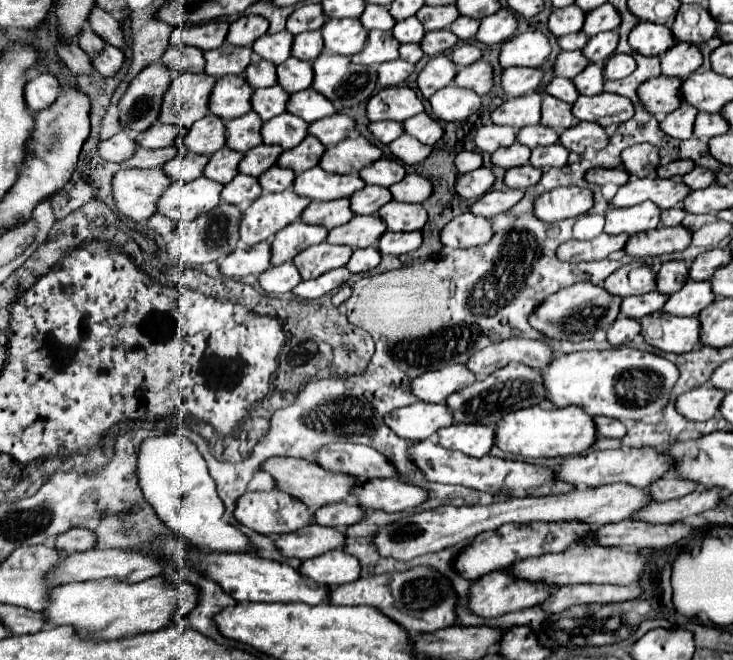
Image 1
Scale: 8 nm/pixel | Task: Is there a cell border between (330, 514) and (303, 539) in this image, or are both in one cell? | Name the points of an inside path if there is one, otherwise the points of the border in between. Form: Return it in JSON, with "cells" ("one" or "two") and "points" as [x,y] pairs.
{"cells":"two","points":[[313,523],[319,524],[320,526],[329,526],[335,529],[342,529]]}

